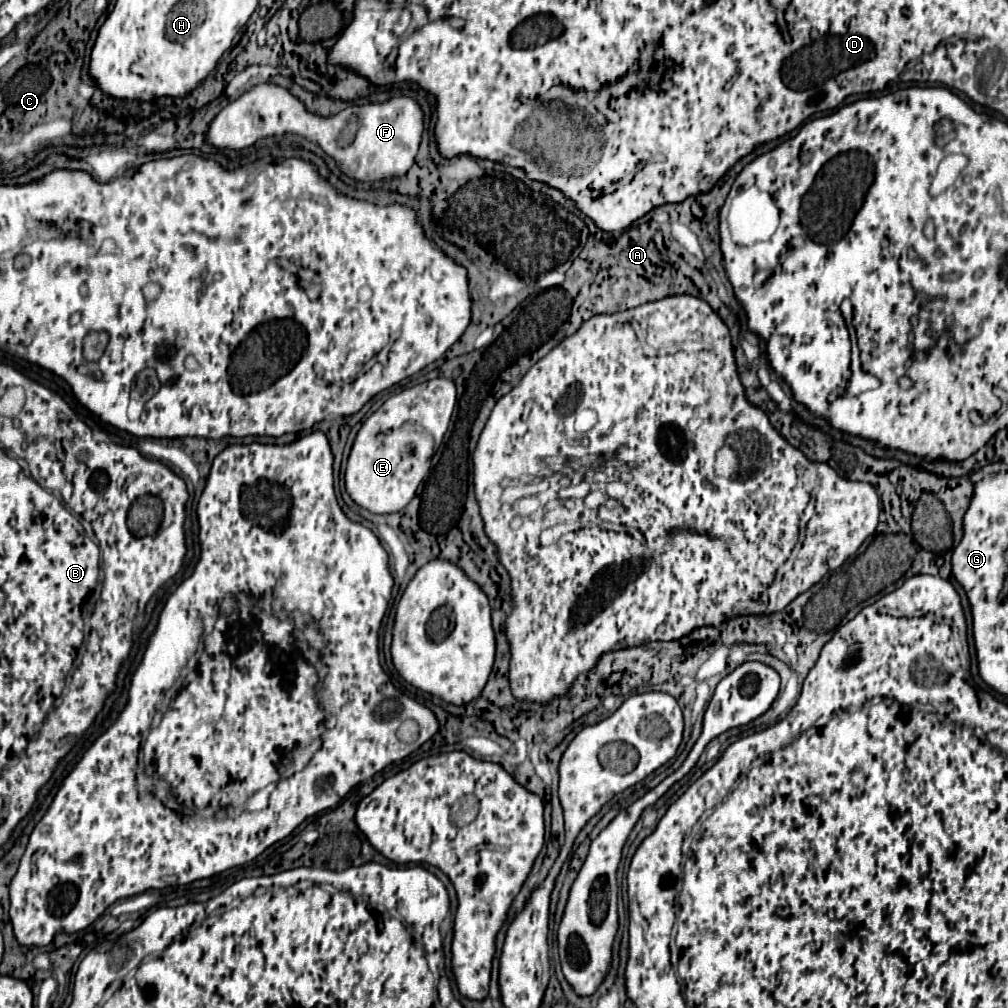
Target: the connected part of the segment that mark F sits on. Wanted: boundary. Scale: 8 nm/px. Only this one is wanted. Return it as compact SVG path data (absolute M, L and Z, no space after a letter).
M261 83L221 109L211 123L207 141L219 149L243 149L267 135L297 133L319 143L349 177L357 181L375 181L383 177L399 177L409 171L423 137L423 121L425 113L421 105L407 95L391 97L385 103L353 103L335 115L323 117L307 111L305 103L287 87Z

